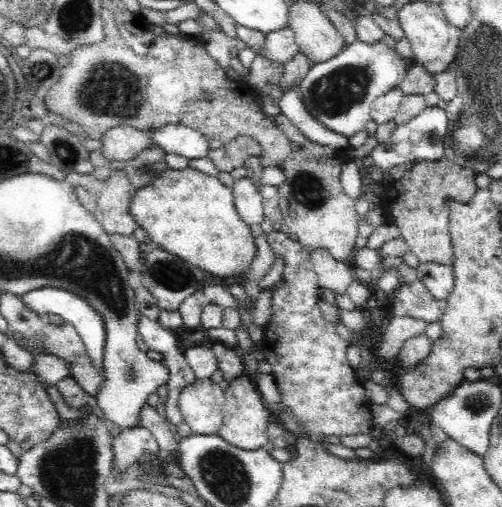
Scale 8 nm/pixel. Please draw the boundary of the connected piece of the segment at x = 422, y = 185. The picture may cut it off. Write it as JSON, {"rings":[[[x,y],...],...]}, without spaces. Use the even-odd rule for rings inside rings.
{"rings":[[[444,156],[436,161],[415,161],[415,165],[402,178],[384,187],[379,196],[379,206],[388,217],[388,222],[399,227],[400,238],[407,243],[420,264],[437,262],[452,265],[453,246],[449,234],[451,204],[466,203],[477,190],[477,174],[468,168],[447,160]]]}

